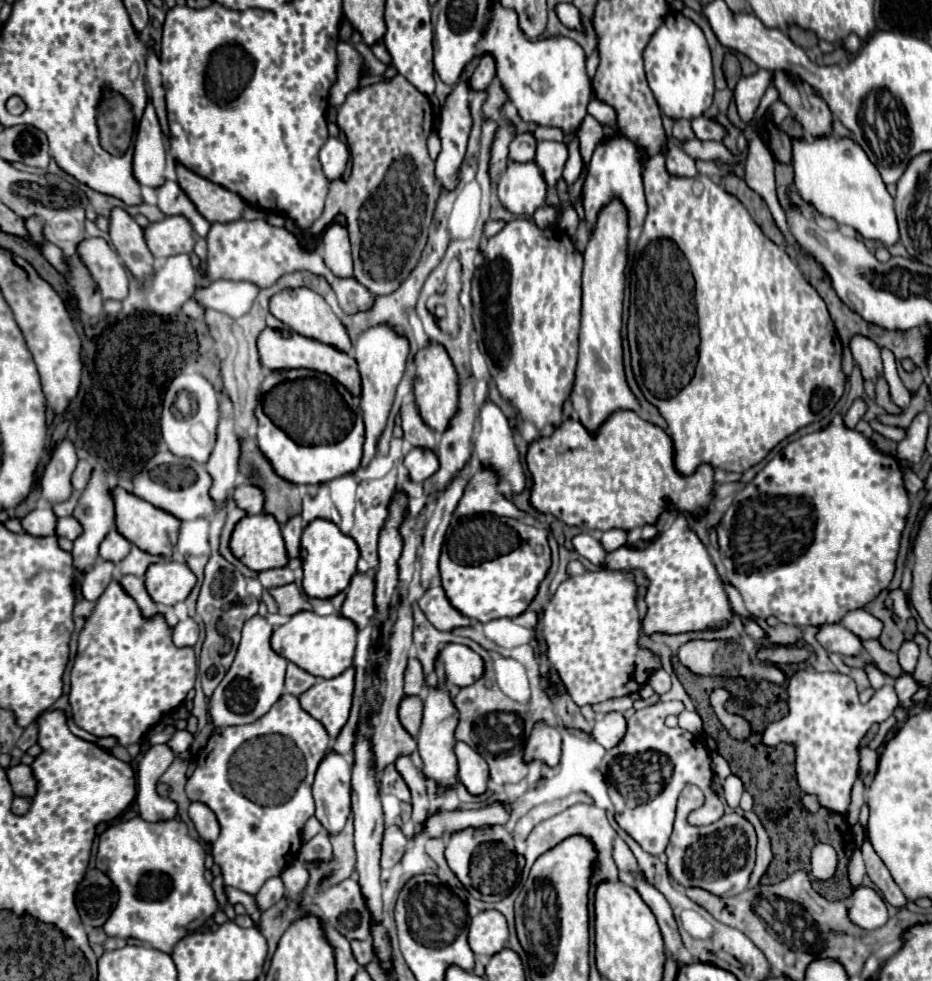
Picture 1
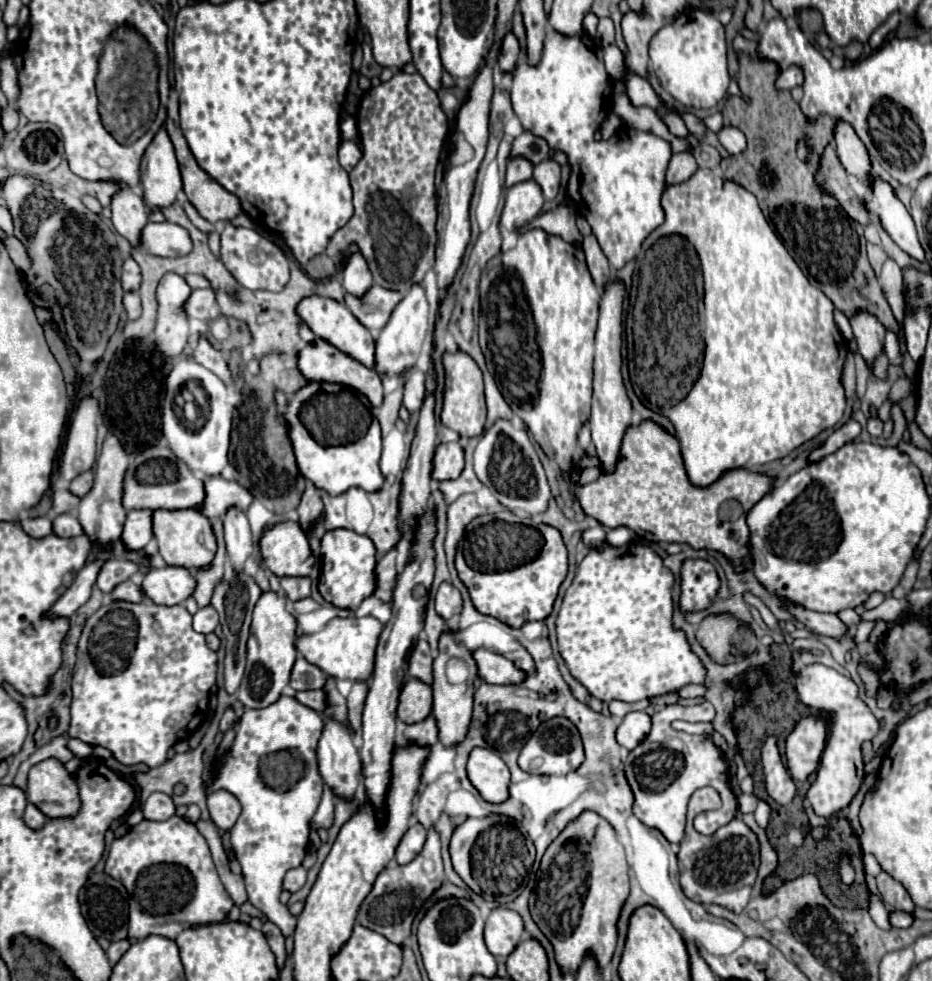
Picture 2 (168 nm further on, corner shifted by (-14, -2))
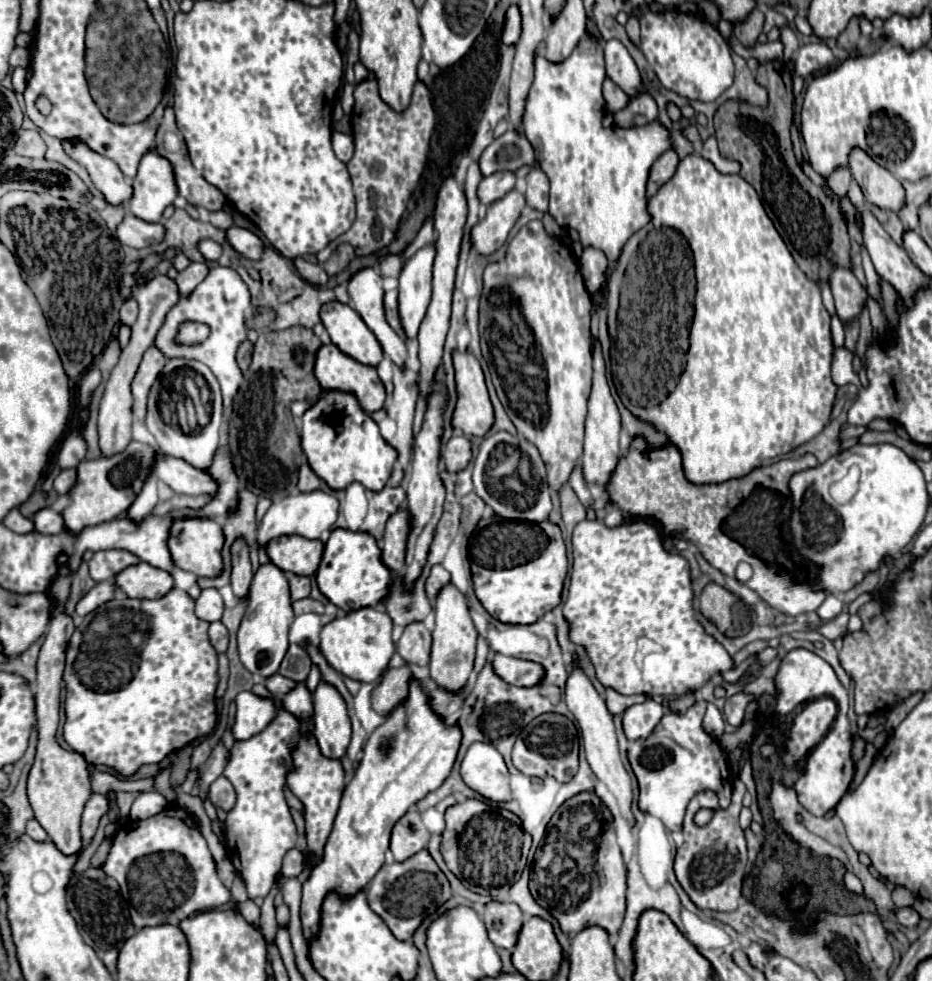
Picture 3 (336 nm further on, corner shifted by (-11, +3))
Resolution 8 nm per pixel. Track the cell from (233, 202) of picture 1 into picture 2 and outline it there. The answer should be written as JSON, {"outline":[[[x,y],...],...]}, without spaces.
{"outline":[[[168,120],[168,128],[170,128],[172,146],[178,154],[176,158],[182,172],[184,194],[190,200],[190,204],[196,206],[200,216],[210,220],[212,224],[218,220],[232,220],[234,216],[238,216],[242,212],[238,198],[226,192],[216,180],[210,180],[210,176],[206,176],[202,168],[198,168],[194,156],[186,148],[186,142],[182,140],[180,128],[176,124],[170,124],[170,120]]]}

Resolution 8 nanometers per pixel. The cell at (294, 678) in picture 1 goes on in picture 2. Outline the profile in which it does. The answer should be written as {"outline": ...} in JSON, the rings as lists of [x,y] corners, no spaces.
{"outline":[[[304,656],[296,658],[296,664],[292,668],[292,676],[290,676],[290,688],[294,690],[314,690],[314,688],[322,688],[326,682],[326,674],[310,664]]]}

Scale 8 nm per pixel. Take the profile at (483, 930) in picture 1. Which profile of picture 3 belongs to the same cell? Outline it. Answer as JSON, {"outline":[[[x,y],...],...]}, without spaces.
{"outline":[[[487,903],[483,923],[487,927],[489,939],[495,947],[513,949],[517,943],[517,935],[523,925],[523,913],[515,903]]]}

